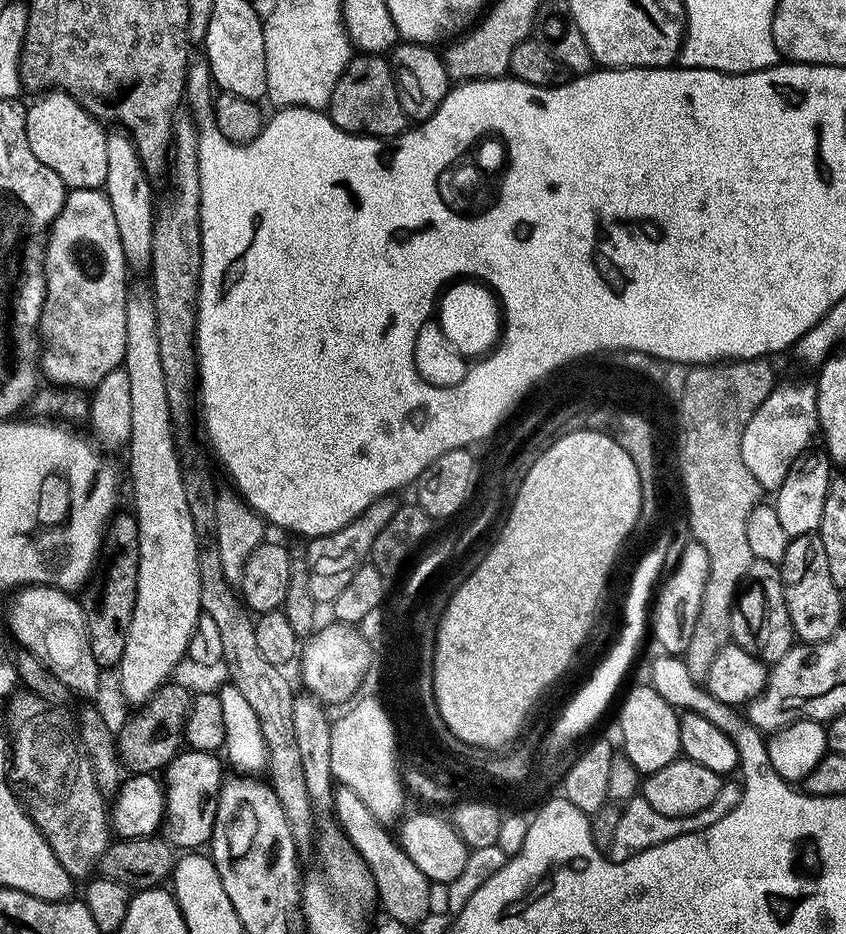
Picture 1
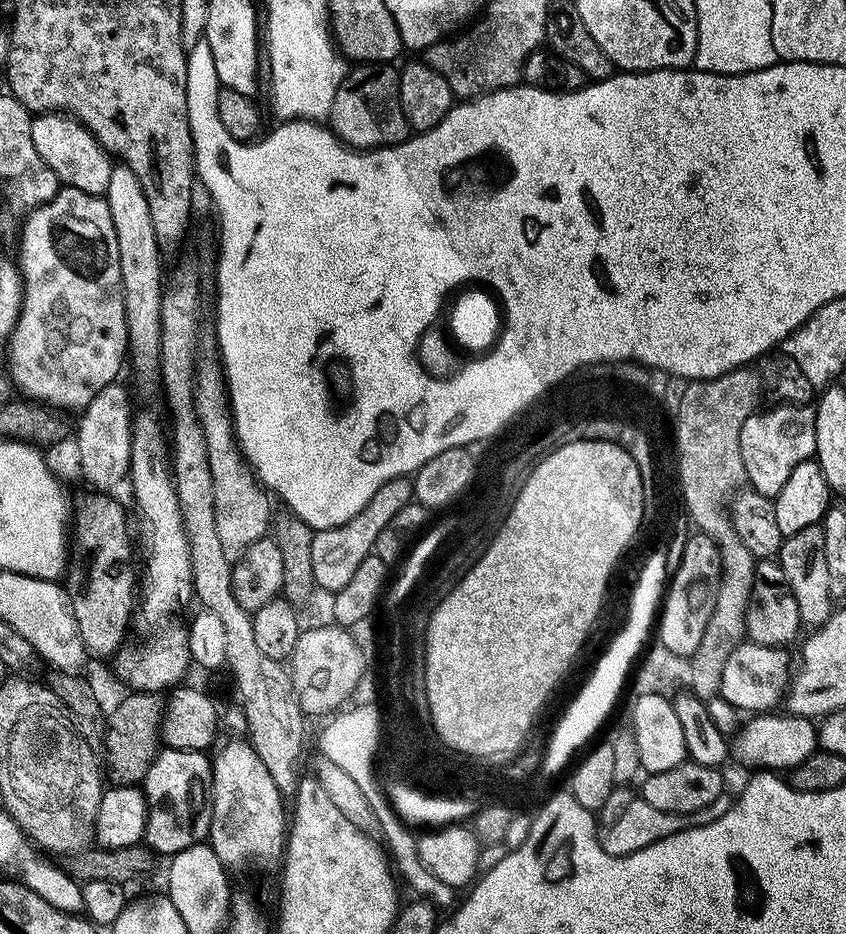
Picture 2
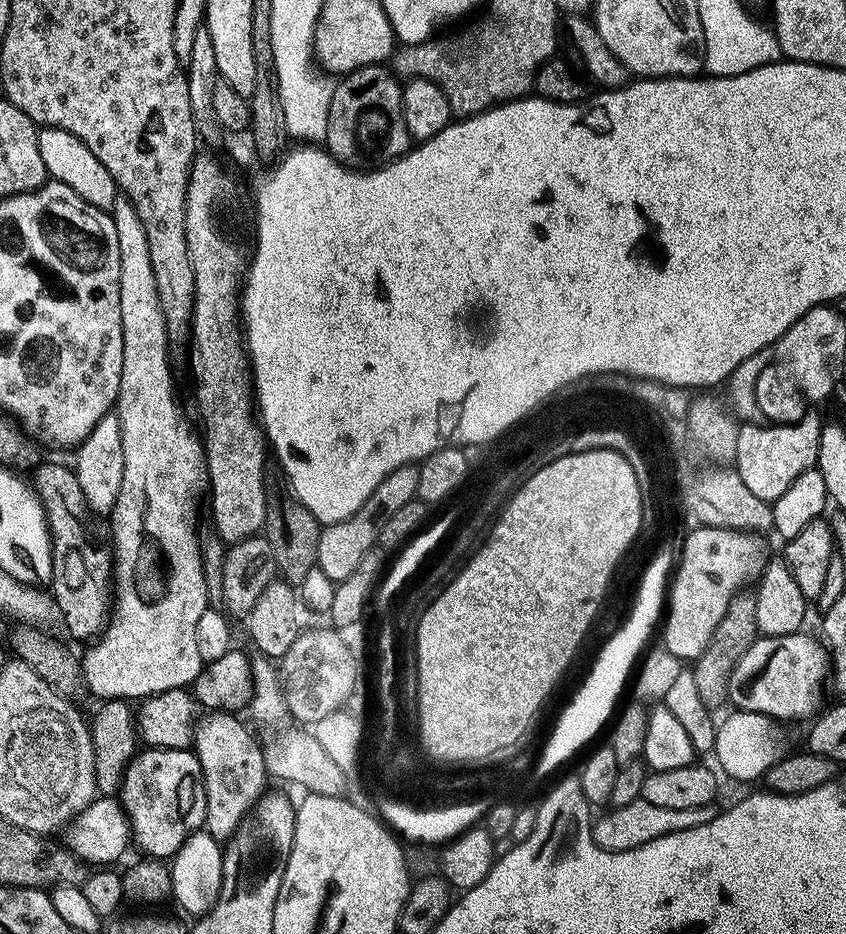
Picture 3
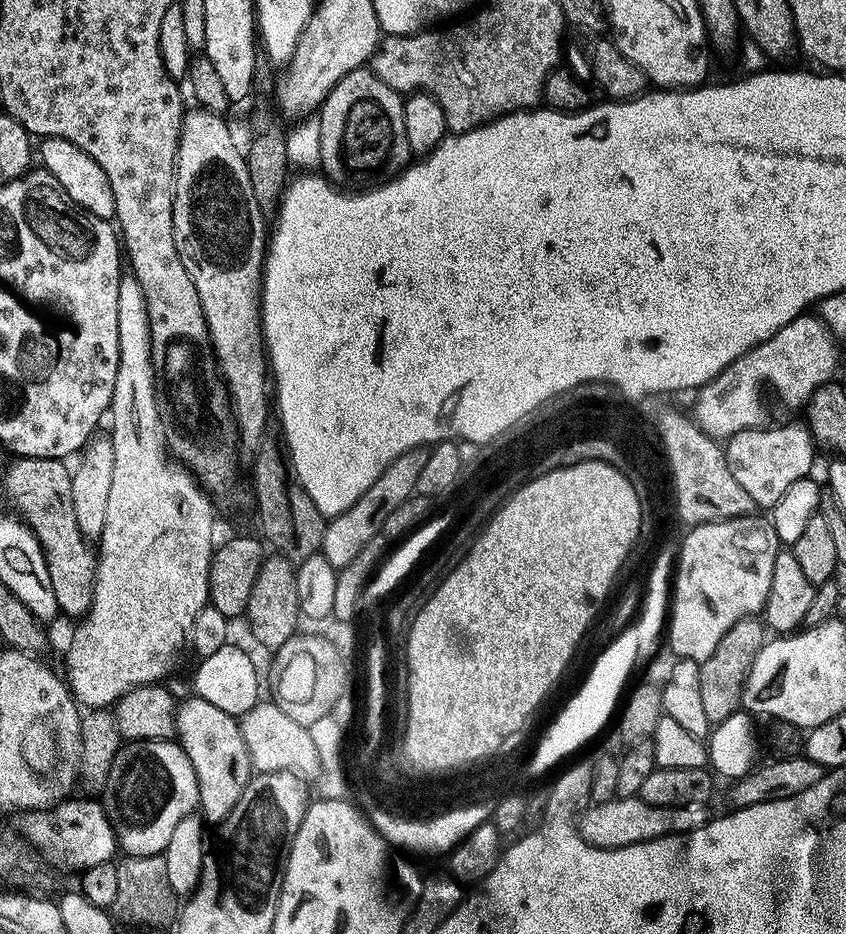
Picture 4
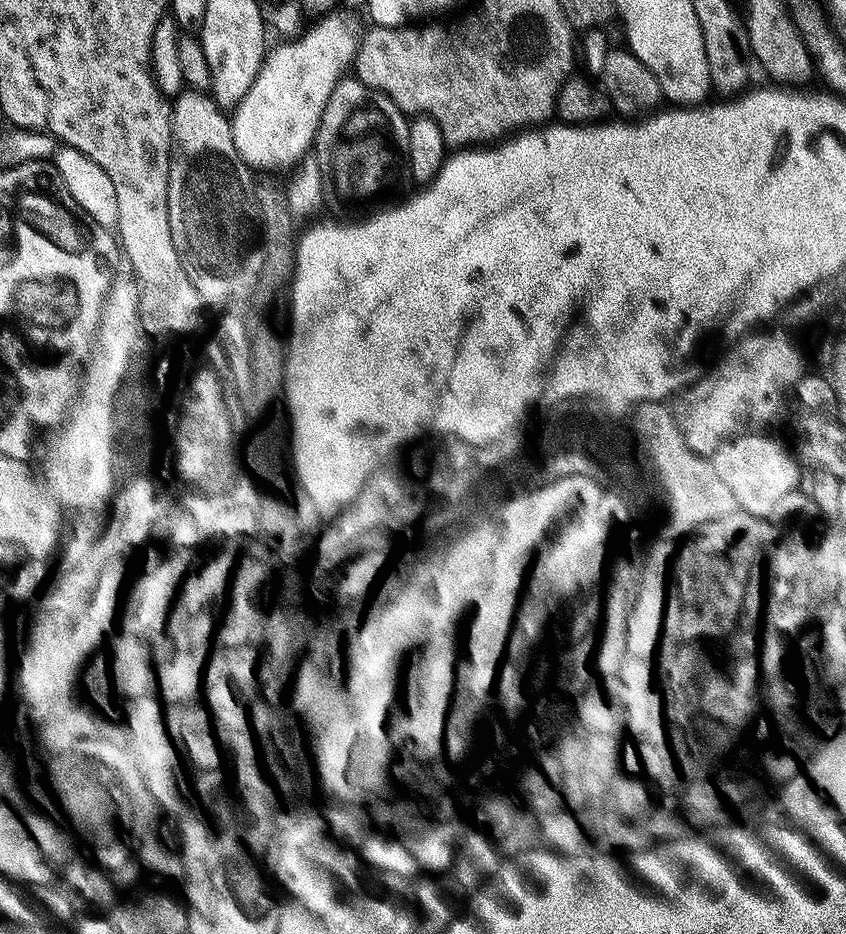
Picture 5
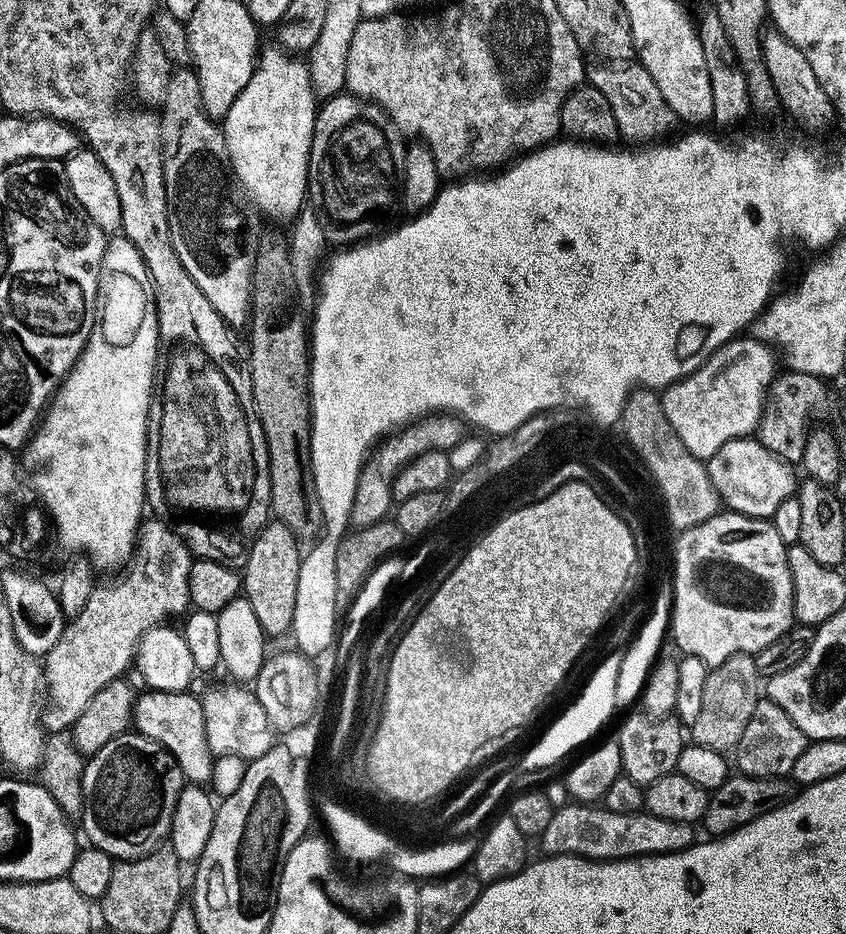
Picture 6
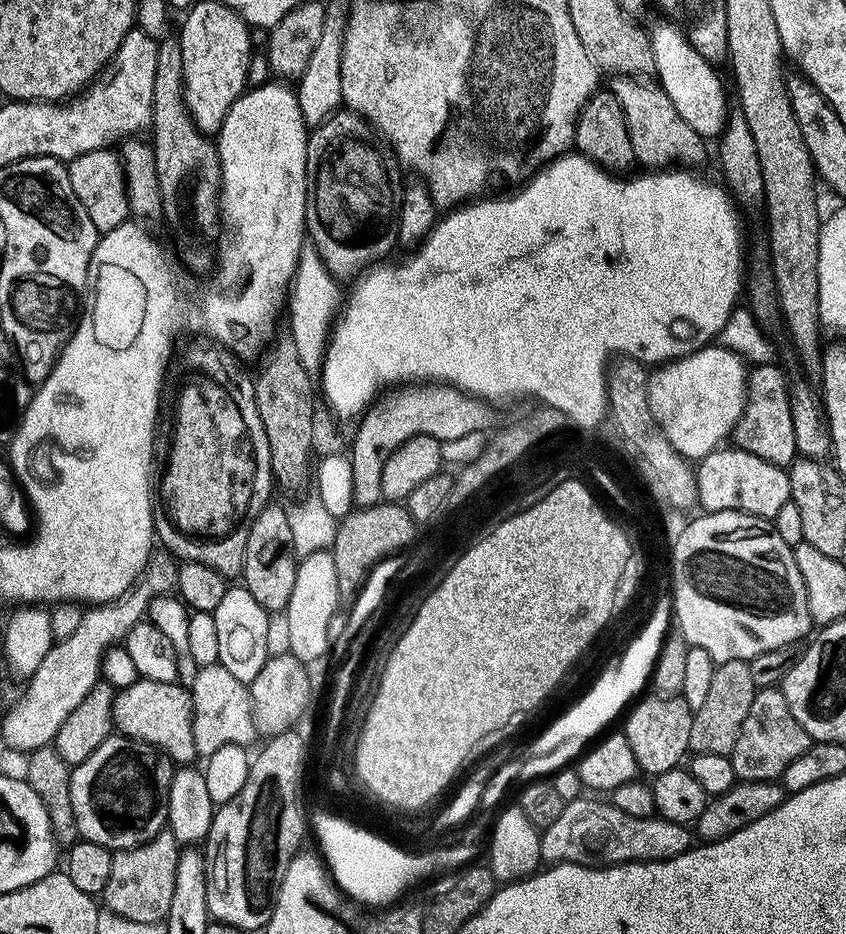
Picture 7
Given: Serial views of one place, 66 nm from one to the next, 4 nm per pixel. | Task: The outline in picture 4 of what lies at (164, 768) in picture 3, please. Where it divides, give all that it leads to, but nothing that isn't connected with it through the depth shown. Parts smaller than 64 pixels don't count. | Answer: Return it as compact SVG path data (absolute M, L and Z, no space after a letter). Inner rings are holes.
M175 739L133 740L121 745L116 752L114 762L111 763L108 783L102 803L115 831L117 847L130 856L161 855L184 819L193 815L200 807L198 774L194 774L190 758Z

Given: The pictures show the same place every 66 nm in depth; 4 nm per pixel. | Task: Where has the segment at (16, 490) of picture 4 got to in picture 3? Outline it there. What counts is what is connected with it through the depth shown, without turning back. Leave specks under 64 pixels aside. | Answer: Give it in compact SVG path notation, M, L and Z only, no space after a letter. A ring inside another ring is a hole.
M41 463L35 469L34 488L43 506L44 517L48 520L48 533L52 539L52 578L50 581L51 598L55 608L64 619L68 632L76 640L92 642L108 626L110 609L114 599L114 569L112 567L112 541L109 529L99 515L93 513L91 506L78 486L78 478L71 467L64 464Z

